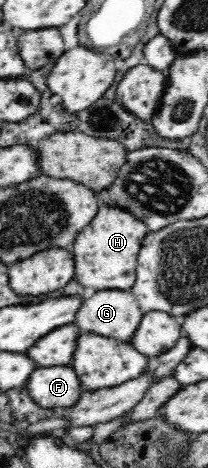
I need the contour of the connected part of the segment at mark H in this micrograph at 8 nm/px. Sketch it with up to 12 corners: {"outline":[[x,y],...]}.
{"outline":[[101,206],[70,248],[77,282],[130,291],[147,223]]}

